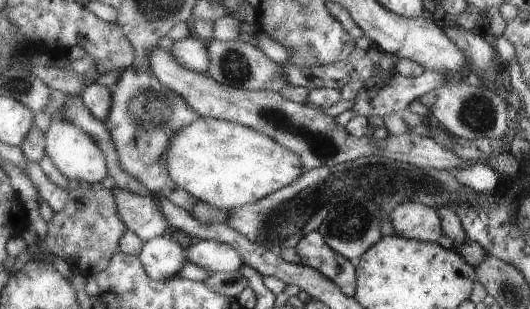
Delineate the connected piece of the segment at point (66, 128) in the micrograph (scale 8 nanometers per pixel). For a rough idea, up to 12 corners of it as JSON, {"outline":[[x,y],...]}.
{"outline":[[55,115],[45,153],[58,171],[89,185],[108,175],[88,133]]}

